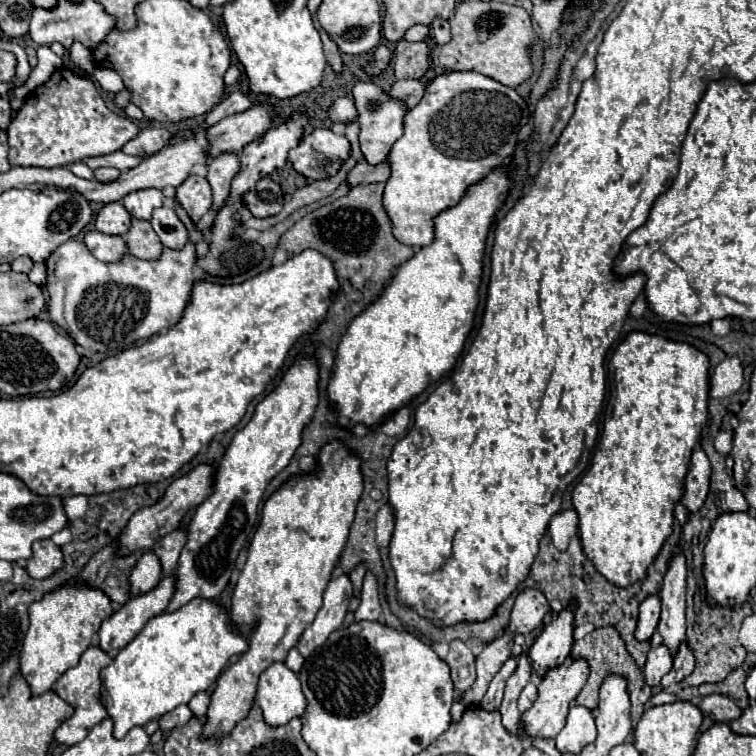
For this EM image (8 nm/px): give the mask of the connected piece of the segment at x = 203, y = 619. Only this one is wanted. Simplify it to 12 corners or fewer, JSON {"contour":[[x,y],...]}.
{"contour":[[217,600],[151,618],[101,670],[113,738],[247,650]]}

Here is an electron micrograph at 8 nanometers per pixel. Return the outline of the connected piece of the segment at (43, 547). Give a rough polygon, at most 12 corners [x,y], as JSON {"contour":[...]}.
{"contour":[[53,540],[33,544],[27,560],[31,578],[43,580],[63,568]]}

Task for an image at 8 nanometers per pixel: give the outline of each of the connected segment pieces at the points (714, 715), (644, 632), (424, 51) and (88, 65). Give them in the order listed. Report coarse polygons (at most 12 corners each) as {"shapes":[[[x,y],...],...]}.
{"shapes":[[[711,694],[699,710],[713,722],[731,722],[741,708],[727,696]],[[649,596],[639,606],[635,638],[649,640],[659,624],[661,600]],[[399,40],[395,78],[423,78],[429,44]],[[73,42],[69,56],[79,68],[93,72],[91,50]]]}

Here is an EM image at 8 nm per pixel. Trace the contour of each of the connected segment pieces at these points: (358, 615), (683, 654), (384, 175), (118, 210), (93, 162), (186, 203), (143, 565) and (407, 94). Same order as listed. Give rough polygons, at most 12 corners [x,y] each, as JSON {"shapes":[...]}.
{"shapes":[[[365,574],[355,622],[377,622],[381,614],[377,580]],[[681,646],[673,660],[673,668],[663,676],[661,688],[681,682],[695,668],[693,652]],[[361,160],[347,176],[351,186],[387,182],[389,162]],[[121,202],[105,204],[95,220],[99,232],[125,236],[131,216]],[[125,152],[85,158],[83,162],[95,170],[113,166],[121,172],[135,168],[143,158]],[[189,176],[175,196],[193,222],[213,204],[203,176]],[[143,552],[129,576],[131,596],[151,592],[161,580],[161,564]],[[397,80],[389,94],[413,108],[425,94],[421,80]]]}

